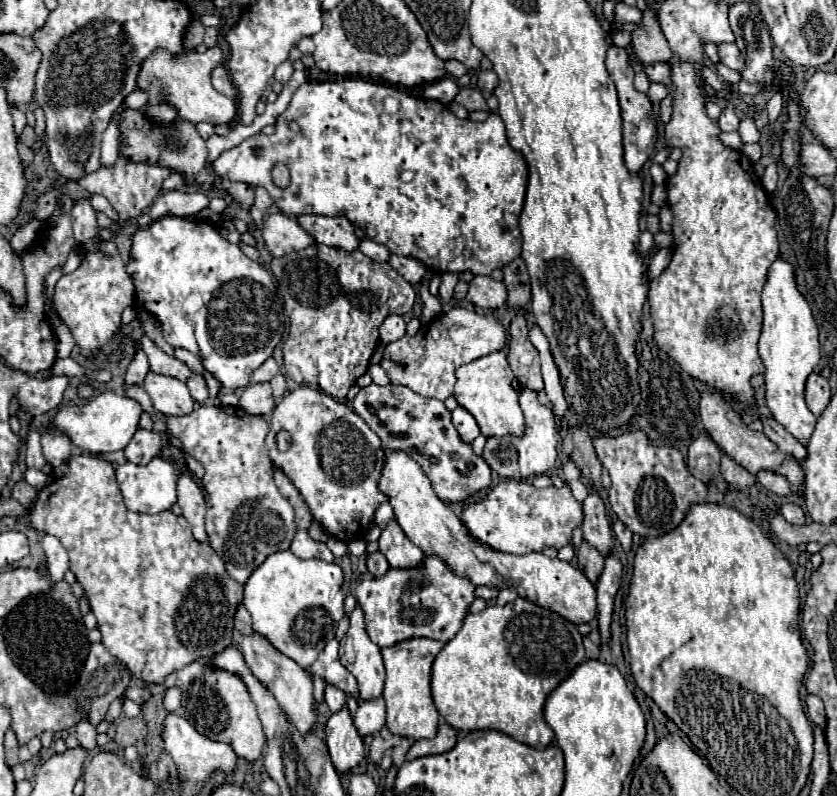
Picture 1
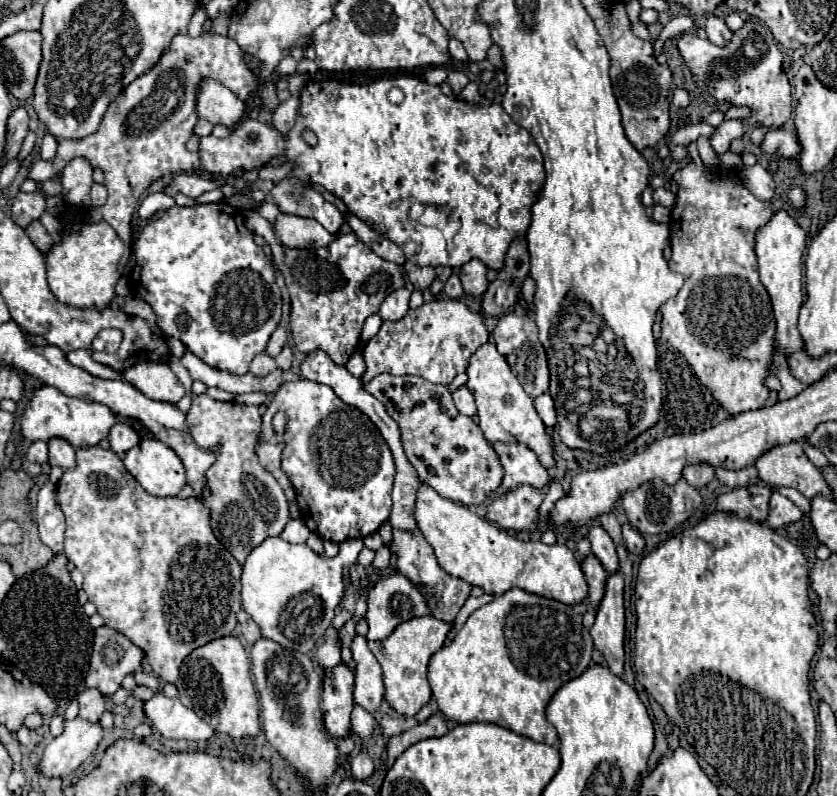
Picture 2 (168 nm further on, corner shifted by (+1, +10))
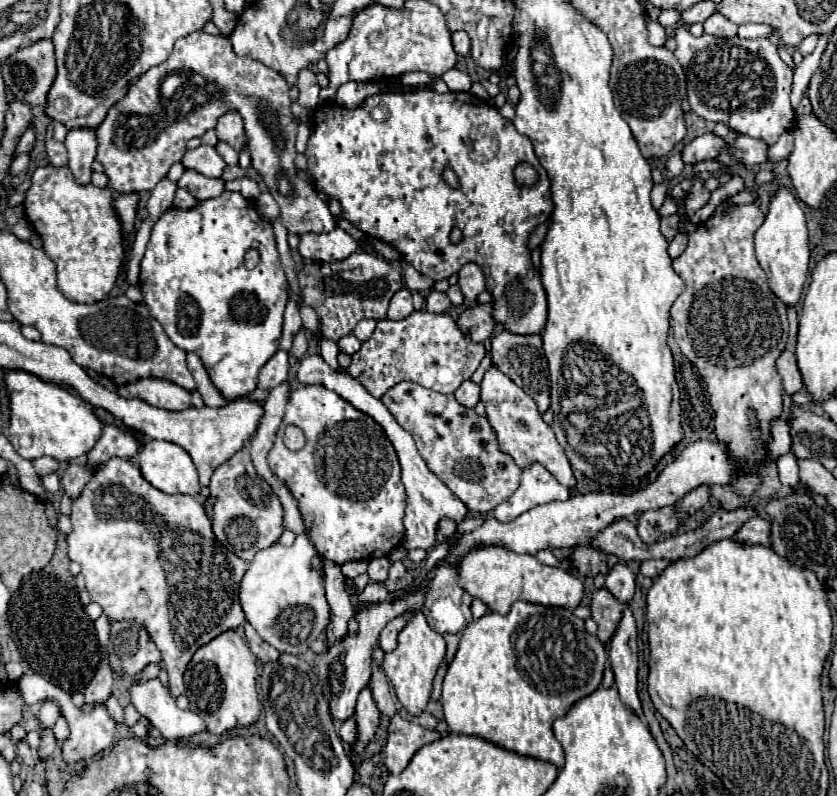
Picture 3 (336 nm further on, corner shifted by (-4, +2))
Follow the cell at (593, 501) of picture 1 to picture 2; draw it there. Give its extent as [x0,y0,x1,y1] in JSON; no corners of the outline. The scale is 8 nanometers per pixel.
[588,525,618,573]

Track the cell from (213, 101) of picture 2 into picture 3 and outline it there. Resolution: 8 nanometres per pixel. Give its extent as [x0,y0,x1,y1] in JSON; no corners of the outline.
[215,111,245,151]

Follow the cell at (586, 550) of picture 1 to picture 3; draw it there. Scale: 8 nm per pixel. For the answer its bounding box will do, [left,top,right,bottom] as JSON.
[591,589,623,643]

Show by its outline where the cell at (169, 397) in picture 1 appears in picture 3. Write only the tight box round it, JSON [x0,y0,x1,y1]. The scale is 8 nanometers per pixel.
[117,379,191,411]

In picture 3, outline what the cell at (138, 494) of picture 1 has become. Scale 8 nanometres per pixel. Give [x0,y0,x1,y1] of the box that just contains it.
[139,441,201,495]

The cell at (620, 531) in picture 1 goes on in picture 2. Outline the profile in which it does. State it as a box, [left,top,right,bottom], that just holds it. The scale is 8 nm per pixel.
[622,525,646,555]

